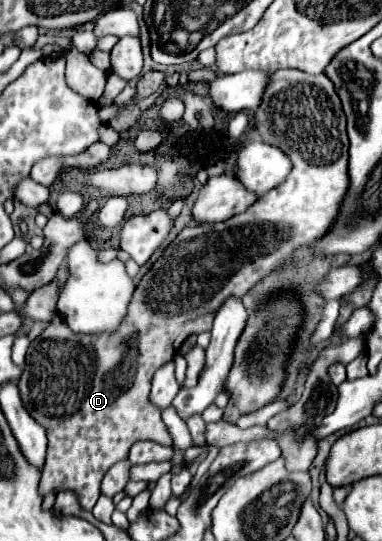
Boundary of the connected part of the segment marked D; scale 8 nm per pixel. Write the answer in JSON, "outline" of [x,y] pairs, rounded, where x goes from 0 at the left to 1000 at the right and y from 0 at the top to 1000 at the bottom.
{"outline":[[[767,126],[730,129],[730,137],[715,140],[715,159],[694,170],[688,196],[668,207],[668,237],[694,262],[757,285],[767,299],[757,333],[678,362],[678,373],[636,396],[568,414],[484,421],[469,440],[432,458],[421,481],[411,481],[359,525],[327,603],[317,603],[296,625],[191,617],[144,580],[128,603],[76,636],[65,684],[50,699],[50,725],[65,754],[123,795],[128,810],[123,847],[107,869],[107,913],[128,913],[134,906],[191,906],[202,909],[212,935],[238,943],[264,917],[264,887],[275,872],[301,854],[338,843],[348,817],[401,813],[421,824],[448,824],[453,813],[421,776],[421,762],[390,743],[401,691],[458,662],[474,636],[500,617],[552,610],[558,588],[594,551],[636,551],[657,529],[715,499],[762,492],[772,462],[819,455],[877,418],[919,336],[908,226],[866,144],[856,144],[856,137],[814,140]]]}

